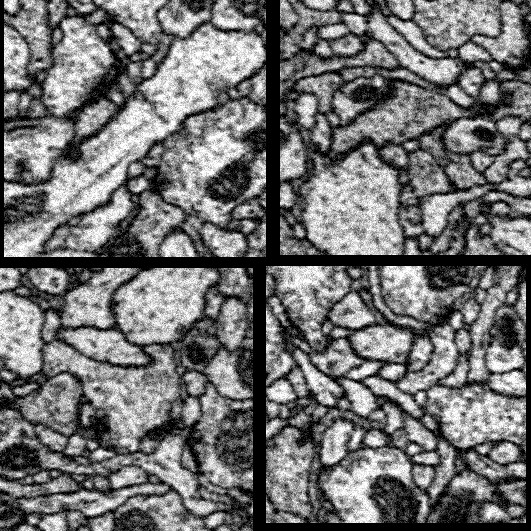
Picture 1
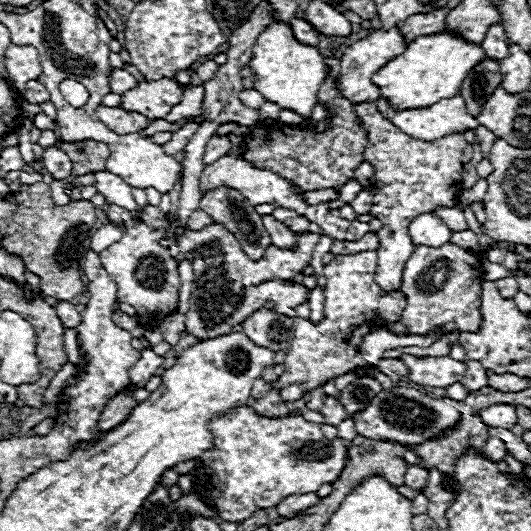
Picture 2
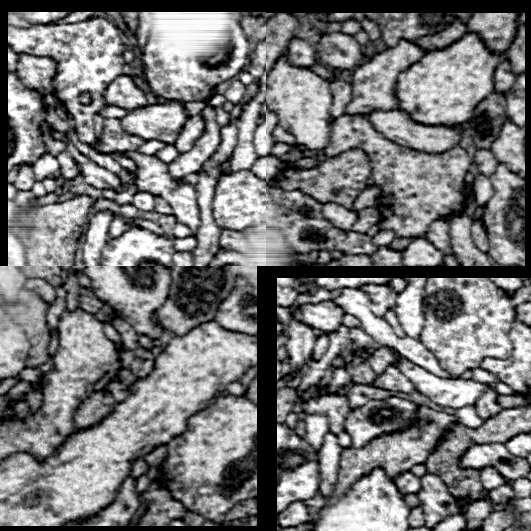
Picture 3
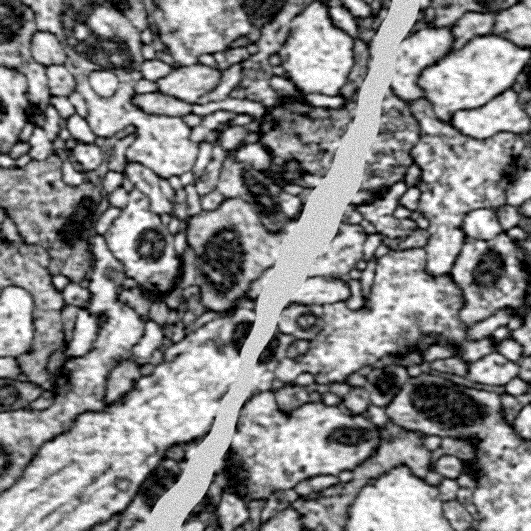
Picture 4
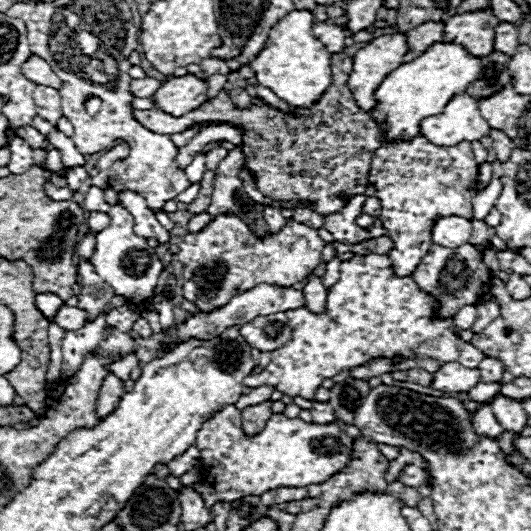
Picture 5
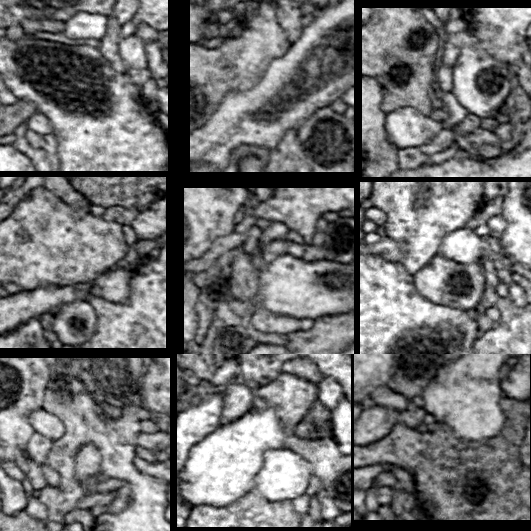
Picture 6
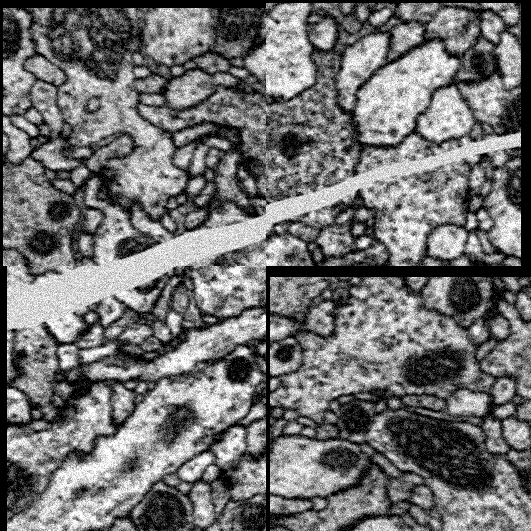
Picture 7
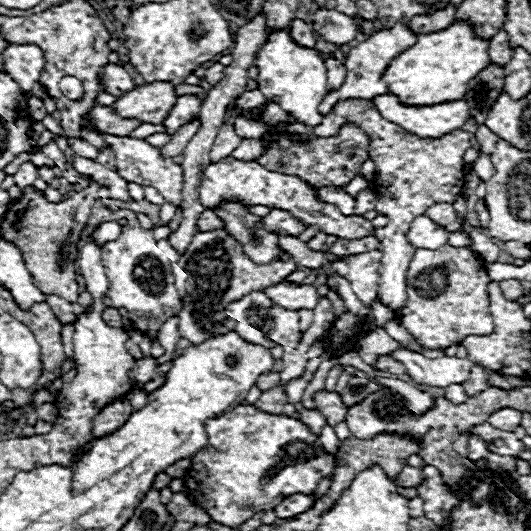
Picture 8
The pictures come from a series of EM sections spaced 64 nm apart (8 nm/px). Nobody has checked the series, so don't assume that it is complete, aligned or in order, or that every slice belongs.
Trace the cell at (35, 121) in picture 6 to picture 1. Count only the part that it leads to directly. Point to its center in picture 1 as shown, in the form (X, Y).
(393, 154)

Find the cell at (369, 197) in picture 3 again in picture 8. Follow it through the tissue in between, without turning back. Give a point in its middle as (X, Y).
(354, 189)

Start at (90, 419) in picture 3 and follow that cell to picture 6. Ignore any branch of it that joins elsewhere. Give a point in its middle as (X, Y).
(289, 17)

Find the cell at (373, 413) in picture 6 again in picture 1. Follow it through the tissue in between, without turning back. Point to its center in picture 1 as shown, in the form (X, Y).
(391, 343)

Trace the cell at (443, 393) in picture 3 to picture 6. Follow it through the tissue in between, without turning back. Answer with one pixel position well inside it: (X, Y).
(84, 25)

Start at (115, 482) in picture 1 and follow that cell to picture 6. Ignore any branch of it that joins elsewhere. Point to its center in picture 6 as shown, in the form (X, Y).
(465, 246)

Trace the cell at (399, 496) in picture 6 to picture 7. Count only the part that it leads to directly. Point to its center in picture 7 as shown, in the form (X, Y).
(227, 169)

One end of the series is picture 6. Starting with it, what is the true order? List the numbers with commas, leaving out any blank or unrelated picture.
6, 7, 5, 4, 2, 8, 3, 1

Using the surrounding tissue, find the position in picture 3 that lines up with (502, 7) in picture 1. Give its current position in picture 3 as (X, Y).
(514, 331)

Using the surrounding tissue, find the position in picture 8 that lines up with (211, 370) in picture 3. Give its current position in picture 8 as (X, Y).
(228, 381)

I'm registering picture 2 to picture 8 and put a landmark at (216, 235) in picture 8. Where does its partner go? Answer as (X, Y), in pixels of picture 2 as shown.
(212, 235)

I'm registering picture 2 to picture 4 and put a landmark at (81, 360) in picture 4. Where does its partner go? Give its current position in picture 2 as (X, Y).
(81, 386)

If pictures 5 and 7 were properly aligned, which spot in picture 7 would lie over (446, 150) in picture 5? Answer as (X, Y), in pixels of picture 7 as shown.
(434, 148)

